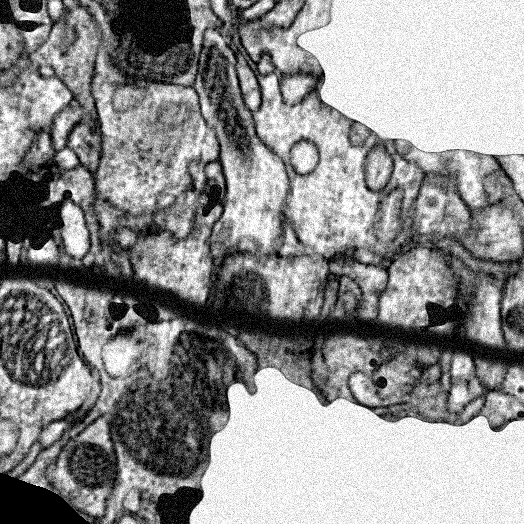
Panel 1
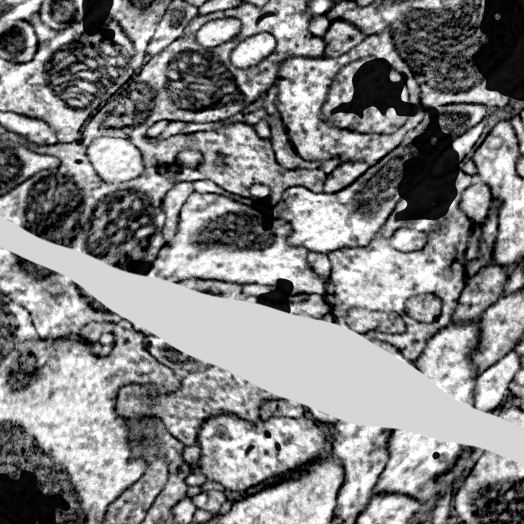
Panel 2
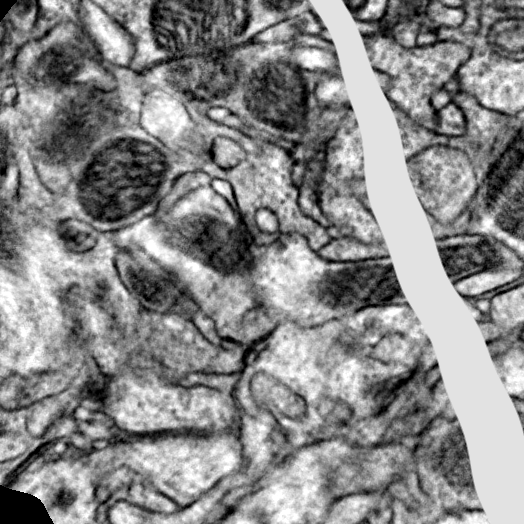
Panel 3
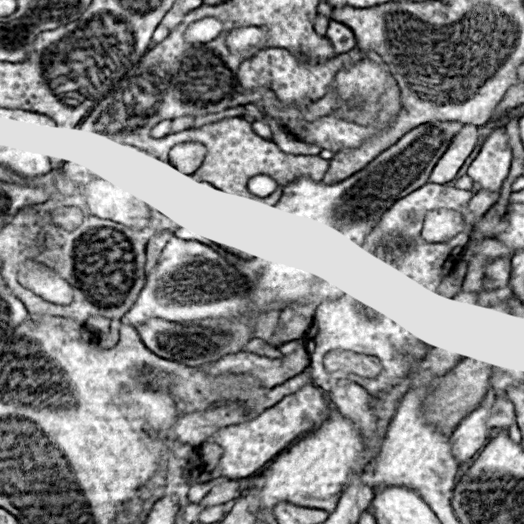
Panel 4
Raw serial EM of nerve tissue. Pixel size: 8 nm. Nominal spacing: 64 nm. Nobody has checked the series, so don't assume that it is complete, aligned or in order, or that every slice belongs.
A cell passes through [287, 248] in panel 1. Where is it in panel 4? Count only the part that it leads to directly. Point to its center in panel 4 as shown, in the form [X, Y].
[293, 327]

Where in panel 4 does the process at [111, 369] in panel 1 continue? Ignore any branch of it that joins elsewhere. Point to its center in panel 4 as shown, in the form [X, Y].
[108, 199]

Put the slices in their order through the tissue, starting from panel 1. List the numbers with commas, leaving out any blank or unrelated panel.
1, 2, 3, 4

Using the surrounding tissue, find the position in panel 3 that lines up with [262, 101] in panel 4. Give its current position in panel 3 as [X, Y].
[312, 150]

